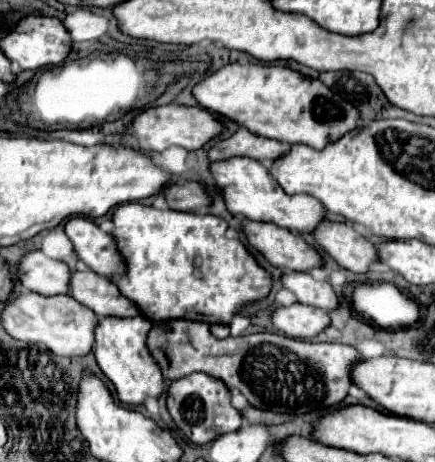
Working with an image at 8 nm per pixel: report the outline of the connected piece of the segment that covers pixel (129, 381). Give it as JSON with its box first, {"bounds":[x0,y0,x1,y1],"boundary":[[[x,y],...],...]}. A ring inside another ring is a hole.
{"bounds":[94,315,162,405],"boundary":[[[142,315],[102,317],[96,327],[98,329],[94,329],[94,355],[102,373],[114,383],[118,399],[122,403],[138,405],[144,401],[144,397],[158,397],[162,393],[162,373],[146,347],[146,333],[152,329],[152,323]]]}

